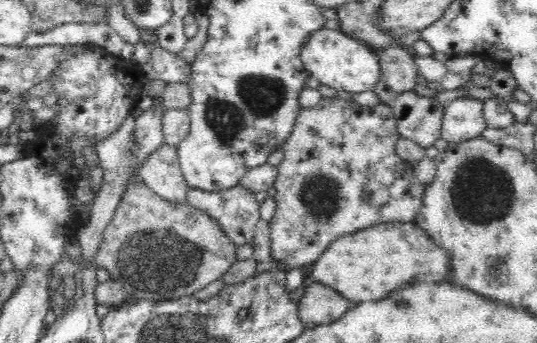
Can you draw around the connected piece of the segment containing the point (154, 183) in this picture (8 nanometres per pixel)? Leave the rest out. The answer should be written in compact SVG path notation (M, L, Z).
M162 145L140 168L140 176L146 187L168 205L186 206L192 189L186 185L178 163L176 148Z

